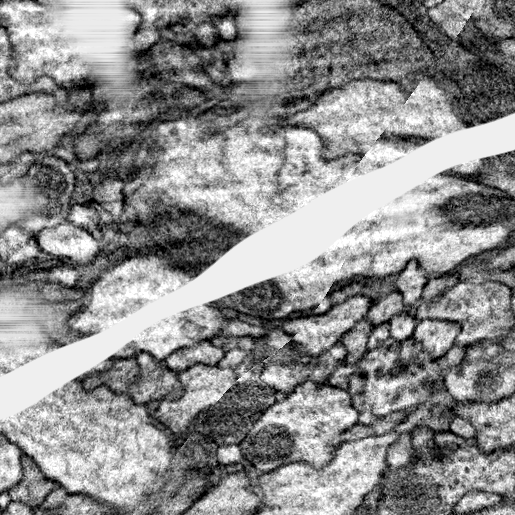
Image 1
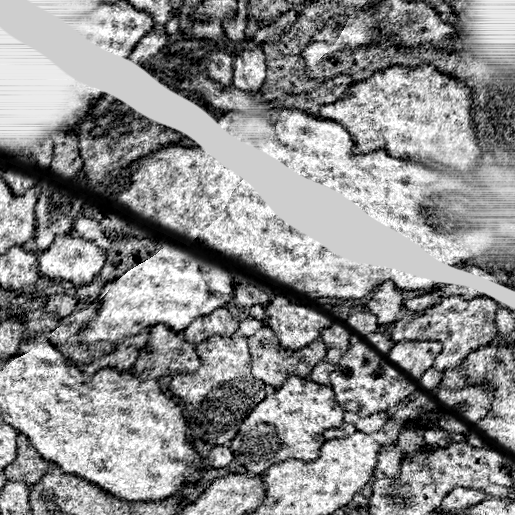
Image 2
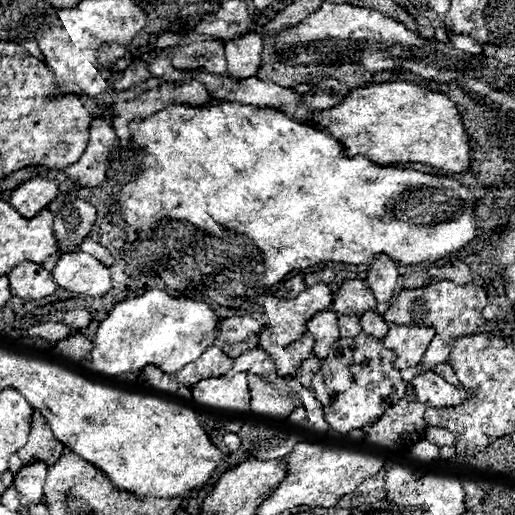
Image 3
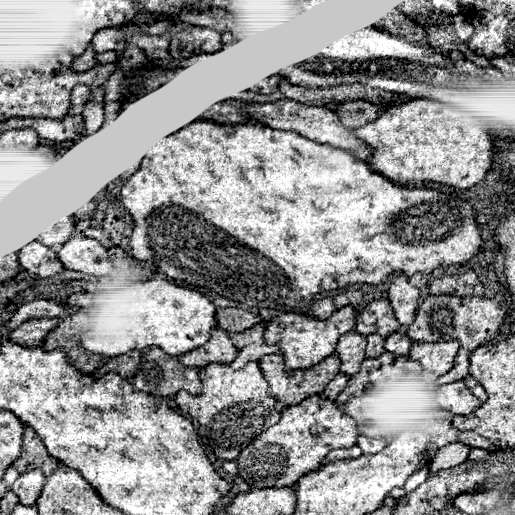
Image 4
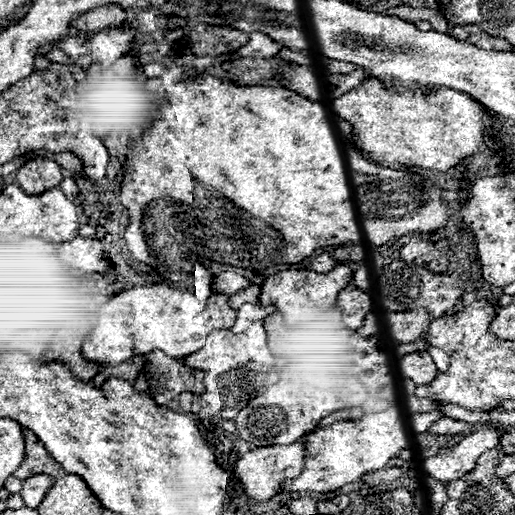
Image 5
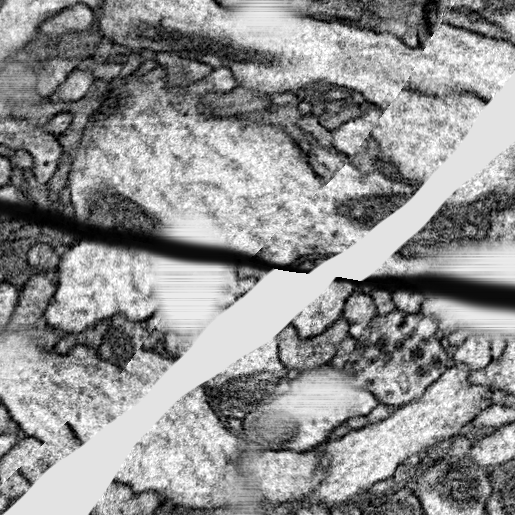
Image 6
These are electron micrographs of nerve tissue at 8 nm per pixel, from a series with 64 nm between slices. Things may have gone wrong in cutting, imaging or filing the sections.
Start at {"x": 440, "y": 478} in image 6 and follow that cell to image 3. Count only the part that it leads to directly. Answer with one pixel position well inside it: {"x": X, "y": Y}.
{"x": 439, "y": 498}

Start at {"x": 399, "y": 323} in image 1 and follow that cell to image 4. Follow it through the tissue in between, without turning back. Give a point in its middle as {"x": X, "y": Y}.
{"x": 396, "y": 344}

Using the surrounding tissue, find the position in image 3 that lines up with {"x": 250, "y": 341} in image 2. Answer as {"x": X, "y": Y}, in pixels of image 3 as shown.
{"x": 248, "y": 374}

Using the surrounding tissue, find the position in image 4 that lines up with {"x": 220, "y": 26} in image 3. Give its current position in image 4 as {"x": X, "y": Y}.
{"x": 218, "y": 14}

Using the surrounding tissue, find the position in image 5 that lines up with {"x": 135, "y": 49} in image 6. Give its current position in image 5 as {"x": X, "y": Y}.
{"x": 164, "y": 14}

